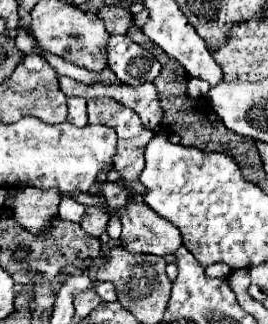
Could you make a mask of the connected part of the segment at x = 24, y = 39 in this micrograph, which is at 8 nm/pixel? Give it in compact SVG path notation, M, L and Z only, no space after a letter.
M18 30L18 34L16 34L16 46L18 46L18 50L34 50L34 38L26 32L26 30Z

